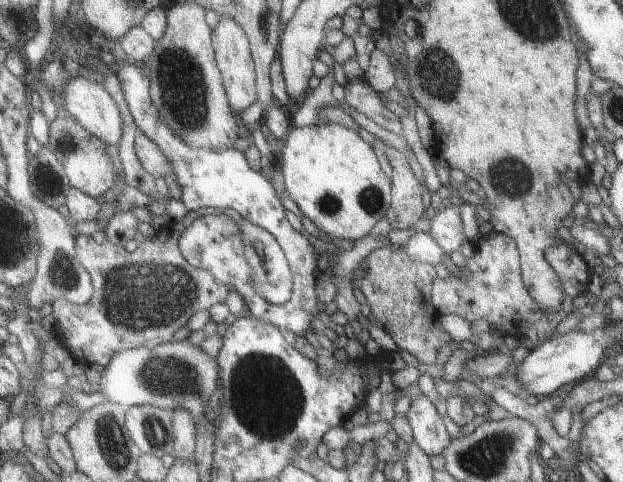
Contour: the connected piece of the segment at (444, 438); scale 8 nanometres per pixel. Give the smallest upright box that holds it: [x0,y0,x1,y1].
[405,396,454,455]

